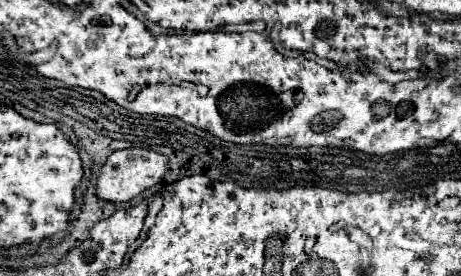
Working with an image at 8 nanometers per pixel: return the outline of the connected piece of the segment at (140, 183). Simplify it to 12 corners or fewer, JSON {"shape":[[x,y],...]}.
{"shape":[[154,150],[112,152],[98,196],[128,202],[160,184],[168,156]]}

